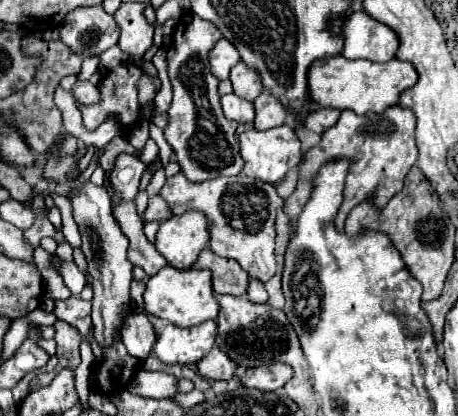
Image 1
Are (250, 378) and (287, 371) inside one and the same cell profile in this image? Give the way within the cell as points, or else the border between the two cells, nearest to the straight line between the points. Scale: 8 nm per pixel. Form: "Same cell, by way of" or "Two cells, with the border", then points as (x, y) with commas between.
Same cell, by way of (275, 385)

